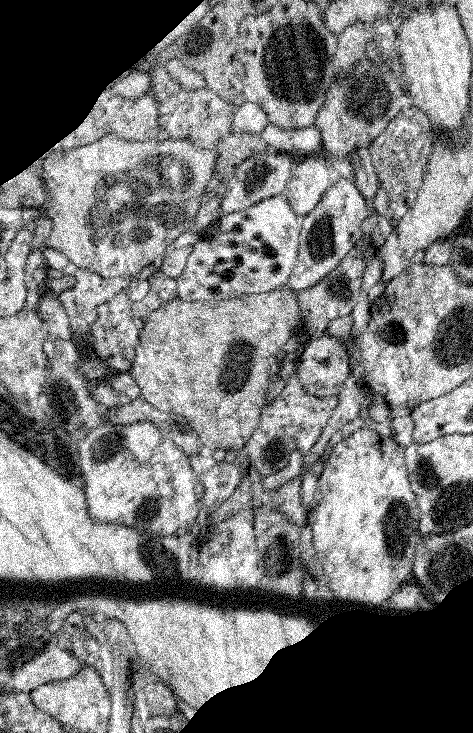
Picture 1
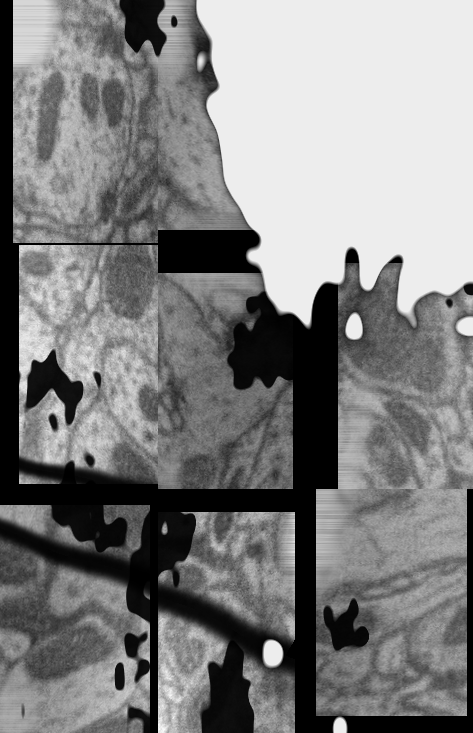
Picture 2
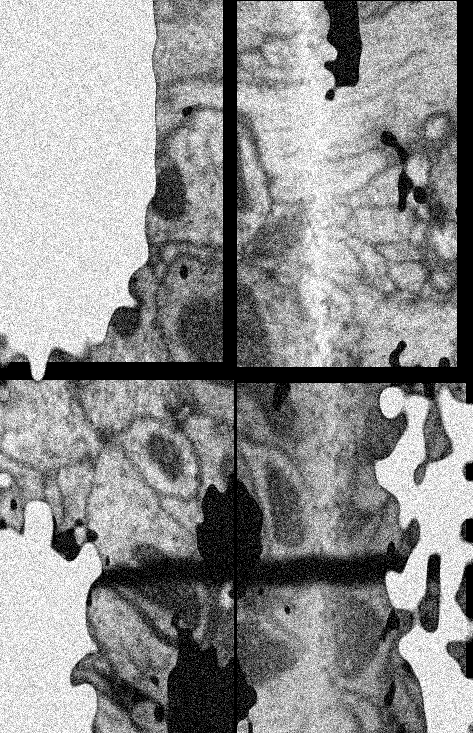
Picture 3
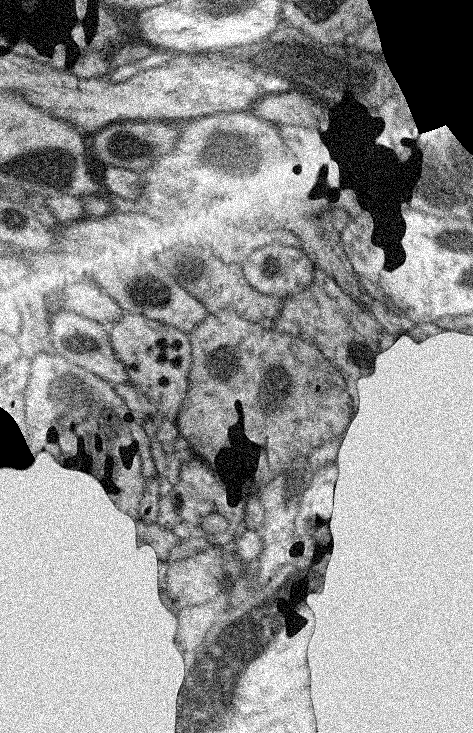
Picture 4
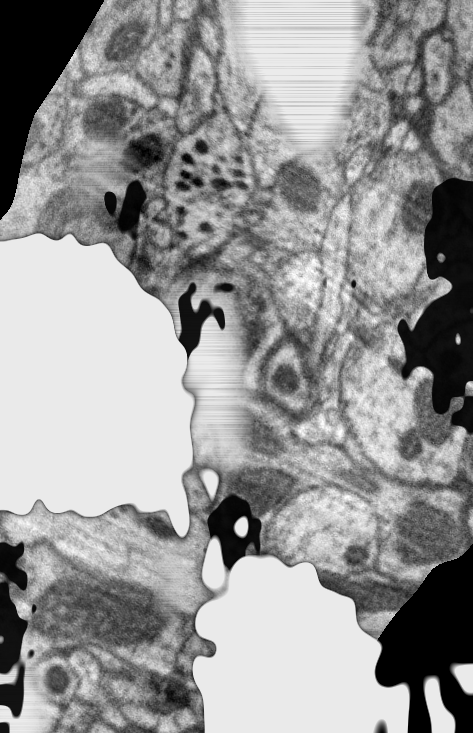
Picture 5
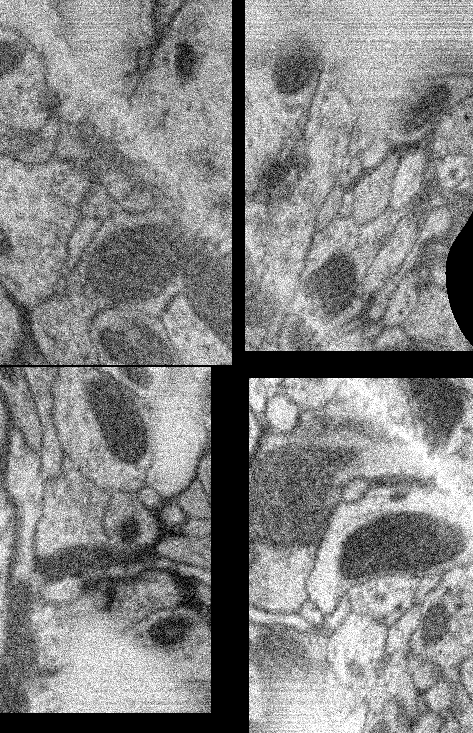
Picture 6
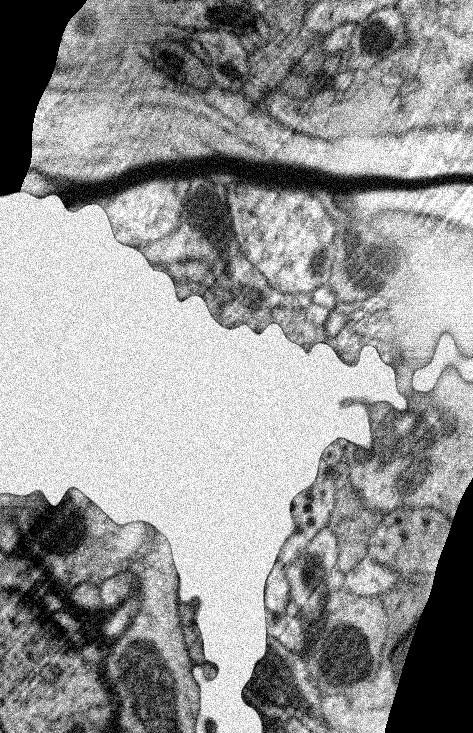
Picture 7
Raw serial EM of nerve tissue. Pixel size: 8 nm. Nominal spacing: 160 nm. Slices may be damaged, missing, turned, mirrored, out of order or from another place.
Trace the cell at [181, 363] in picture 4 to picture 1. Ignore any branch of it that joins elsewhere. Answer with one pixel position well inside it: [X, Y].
[244, 253]

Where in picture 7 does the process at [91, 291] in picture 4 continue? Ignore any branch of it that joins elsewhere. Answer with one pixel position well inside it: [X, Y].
[276, 597]

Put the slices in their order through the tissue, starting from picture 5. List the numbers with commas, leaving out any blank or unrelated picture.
5, 7, 1, 4, 3, 2, 6

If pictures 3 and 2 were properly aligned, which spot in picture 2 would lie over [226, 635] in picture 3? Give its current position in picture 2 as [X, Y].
[76, 631]

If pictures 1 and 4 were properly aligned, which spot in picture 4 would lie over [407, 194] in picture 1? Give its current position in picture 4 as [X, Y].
[40, 195]

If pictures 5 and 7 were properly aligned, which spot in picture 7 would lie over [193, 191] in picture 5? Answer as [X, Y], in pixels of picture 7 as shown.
[301, 502]

